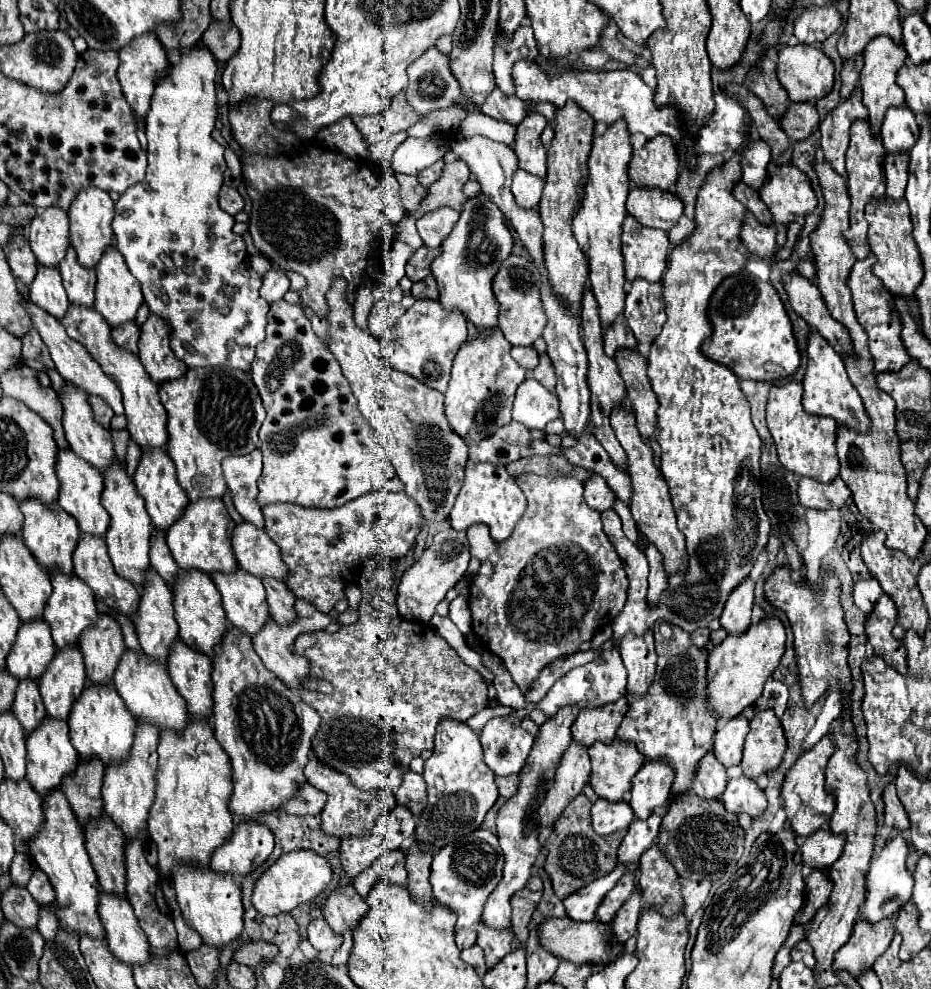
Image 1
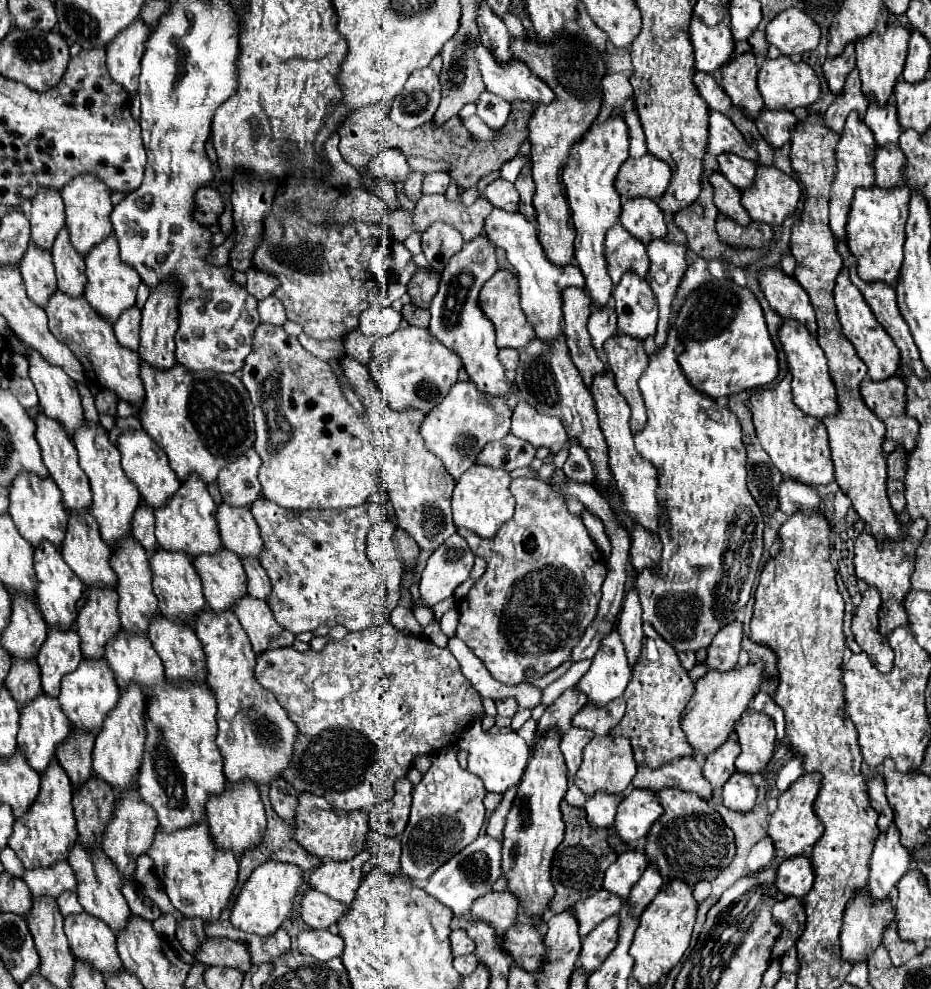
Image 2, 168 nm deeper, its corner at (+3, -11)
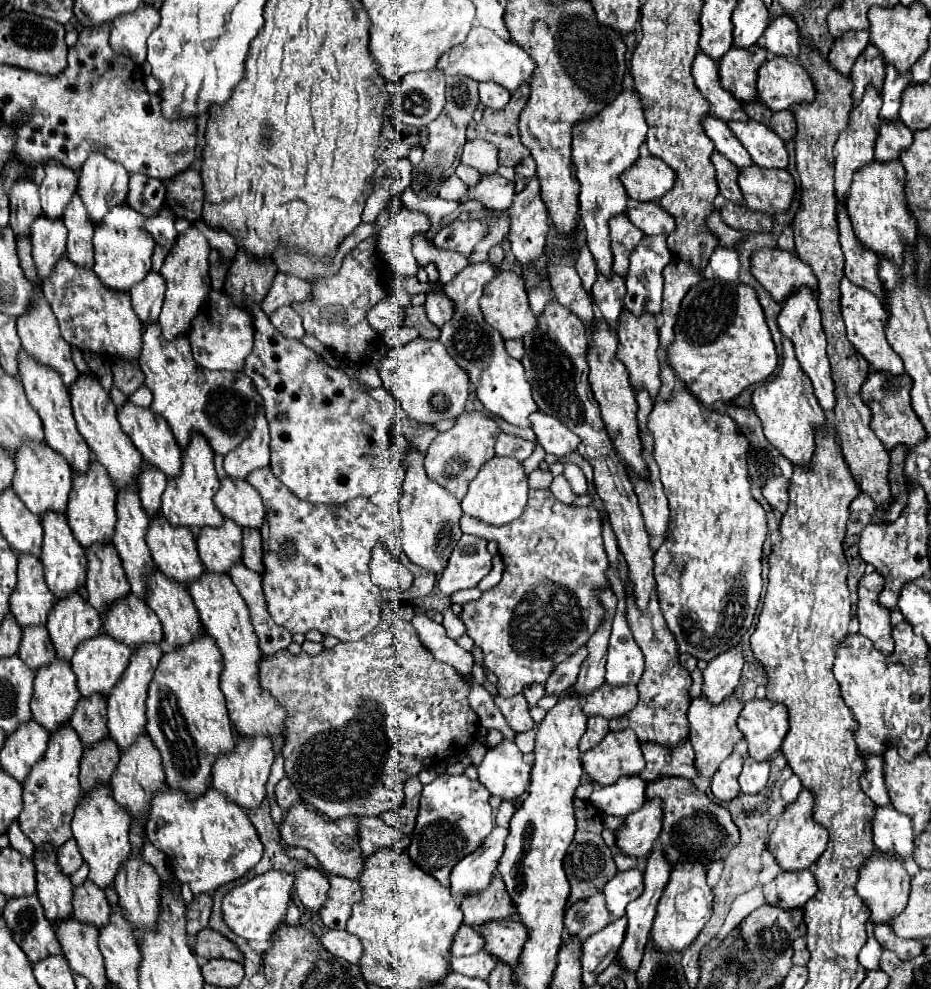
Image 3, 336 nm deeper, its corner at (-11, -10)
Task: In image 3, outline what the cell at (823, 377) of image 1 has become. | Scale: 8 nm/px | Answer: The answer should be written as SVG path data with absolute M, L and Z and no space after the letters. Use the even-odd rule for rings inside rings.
M802 287L794 295L790 295L782 303L782 313L778 317L778 325L780 325L782 335L794 343L796 357L798 357L804 373L810 377L810 381L814 385L814 395L816 395L820 407L826 413L832 413L832 409L836 405L834 381L832 381L830 361L828 361L828 355L826 355L826 337L824 337L824 329L822 329L822 323L820 323L820 311L818 311L818 305L816 305L816 295L806 287Z

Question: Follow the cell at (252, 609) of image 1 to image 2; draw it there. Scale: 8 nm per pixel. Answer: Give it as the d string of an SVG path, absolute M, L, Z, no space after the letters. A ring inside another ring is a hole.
M222 548L216 554L200 554L194 568L202 580L204 596L214 612L232 610L234 602L246 596L246 574L238 554Z

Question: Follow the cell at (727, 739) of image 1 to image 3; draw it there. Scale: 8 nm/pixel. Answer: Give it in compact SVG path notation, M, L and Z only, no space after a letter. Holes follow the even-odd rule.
M732 753L722 765L720 769L714 773L712 777L712 793L714 797L722 799L722 801L730 801L740 793L740 785L738 785L738 775L744 763L744 755L740 753Z

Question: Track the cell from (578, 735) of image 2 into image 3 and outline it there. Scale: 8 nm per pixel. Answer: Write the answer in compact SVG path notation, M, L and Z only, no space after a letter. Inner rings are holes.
M590 717L588 719L588 729L580 739L580 753L586 753L588 749L596 747L608 733L608 721L604 721L604 717Z

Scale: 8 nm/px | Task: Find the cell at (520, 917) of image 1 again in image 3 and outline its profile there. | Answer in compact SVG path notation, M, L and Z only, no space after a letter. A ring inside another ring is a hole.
M500 875L492 879L488 889L466 897L460 907L464 913L464 923L474 929L482 927L486 921L510 919L516 913L516 905L512 905Z

